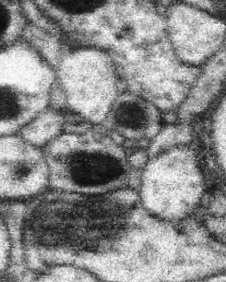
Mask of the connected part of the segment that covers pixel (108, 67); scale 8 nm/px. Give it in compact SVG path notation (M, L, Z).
M80 48L62 53L57 62L57 82L64 91L67 111L79 114L84 120L100 123L109 113L114 97L118 94L118 75L111 58L94 48Z

